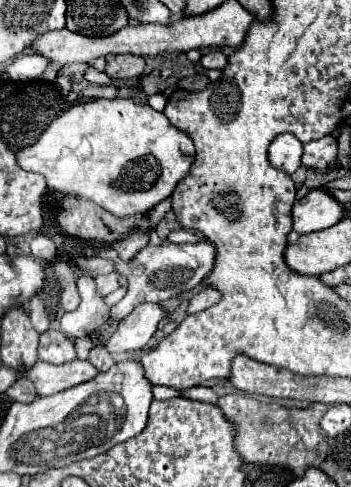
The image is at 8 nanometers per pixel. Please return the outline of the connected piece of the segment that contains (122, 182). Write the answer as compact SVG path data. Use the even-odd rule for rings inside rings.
M84 99L54 117L42 131L32 147L22 149L18 165L26 171L34 171L46 177L48 187L64 195L80 195L112 215L126 219L132 215L144 215L160 201L172 195L174 187L186 177L194 163L194 143L184 133L172 127L172 123L148 103L134 99Z

